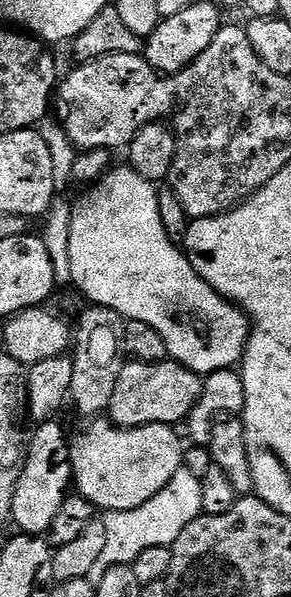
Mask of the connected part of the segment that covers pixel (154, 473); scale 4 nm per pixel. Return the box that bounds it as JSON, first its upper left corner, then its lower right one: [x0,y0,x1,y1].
[70,420,184,511]

